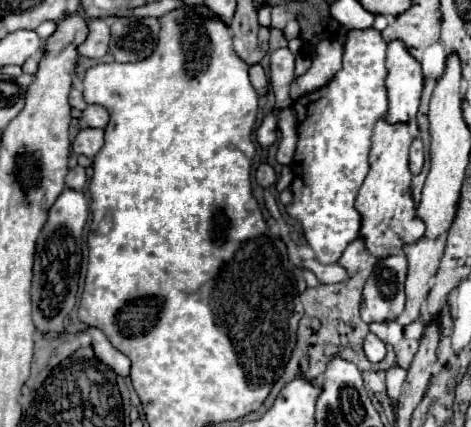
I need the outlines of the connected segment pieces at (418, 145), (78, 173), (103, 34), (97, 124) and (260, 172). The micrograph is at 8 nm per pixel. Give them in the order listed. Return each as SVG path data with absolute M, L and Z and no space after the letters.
M416 138L410 146L410 172L416 176L424 166L424 148L420 138Z
M76 166L72 168L68 174L66 174L66 188L72 188L72 190L82 190L86 182L86 170L82 166Z
M90 20L88 22L88 36L78 46L78 54L84 58L102 58L108 52L110 42L110 26L104 20Z
M98 104L86 106L80 118L80 128L104 128L106 124L108 124L108 112L102 106Z
M260 164L260 166L256 168L256 182L258 182L262 188L268 188L268 186L272 186L272 184L276 182L276 174L274 174L274 170L272 170L270 164Z

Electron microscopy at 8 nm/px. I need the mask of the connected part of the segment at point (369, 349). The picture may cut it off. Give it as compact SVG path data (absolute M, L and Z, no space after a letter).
M368 334L366 340L364 340L364 354L366 354L366 358L368 358L372 364L382 362L384 356L386 356L386 346L384 346L384 342L382 342L378 336Z

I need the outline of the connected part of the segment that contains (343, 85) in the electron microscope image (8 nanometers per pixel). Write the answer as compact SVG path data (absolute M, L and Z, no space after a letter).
M374 28L366 30L348 30L344 42L344 56L342 56L342 70L336 72L330 82L306 96L294 100L294 110L298 118L298 142L292 160L292 196L294 200L286 206L286 212L302 224L304 238L308 246L314 250L316 260L322 264L336 264L344 252L344 248L360 236L360 214L354 208L354 200L358 190L368 174L368 152L370 152L370 136L372 128L388 110L386 98L386 42L382 32Z

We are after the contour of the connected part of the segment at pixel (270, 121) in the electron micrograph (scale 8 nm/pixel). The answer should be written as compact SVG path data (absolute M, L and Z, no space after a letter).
M274 110L262 120L262 124L260 124L258 132L256 132L256 140L260 142L260 146L268 148L268 146L272 146L276 142L276 126L278 126L278 112Z

